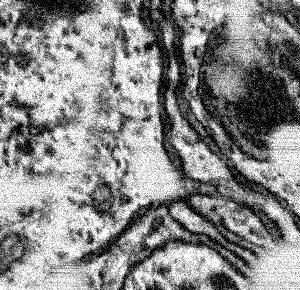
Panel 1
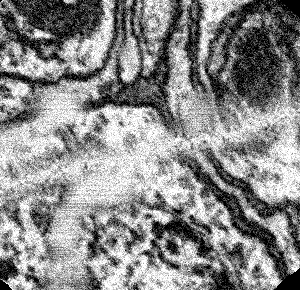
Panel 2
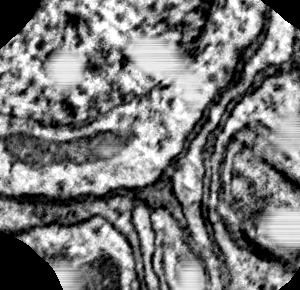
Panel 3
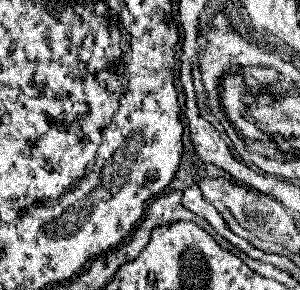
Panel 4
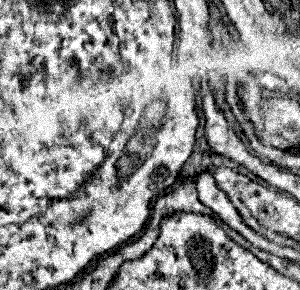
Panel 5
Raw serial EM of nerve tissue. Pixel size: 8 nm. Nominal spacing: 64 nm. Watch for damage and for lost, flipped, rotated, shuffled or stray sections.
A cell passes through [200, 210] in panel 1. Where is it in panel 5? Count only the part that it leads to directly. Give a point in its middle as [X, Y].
[277, 212]

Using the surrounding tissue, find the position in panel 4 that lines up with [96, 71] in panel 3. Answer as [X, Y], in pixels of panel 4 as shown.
[61, 123]

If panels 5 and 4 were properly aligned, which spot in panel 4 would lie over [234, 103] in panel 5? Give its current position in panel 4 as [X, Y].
[225, 105]

